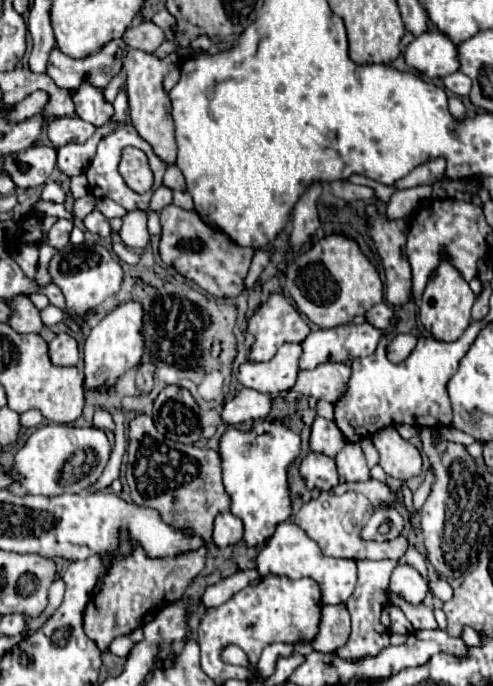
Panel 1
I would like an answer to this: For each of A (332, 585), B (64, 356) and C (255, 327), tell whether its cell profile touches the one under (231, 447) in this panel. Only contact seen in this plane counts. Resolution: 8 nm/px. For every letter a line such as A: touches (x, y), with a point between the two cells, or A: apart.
A: touches (276, 527)
B: apart
C: apart

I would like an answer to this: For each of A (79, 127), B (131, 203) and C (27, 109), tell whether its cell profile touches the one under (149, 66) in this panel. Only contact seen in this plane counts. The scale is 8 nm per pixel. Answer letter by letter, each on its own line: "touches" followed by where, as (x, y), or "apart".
A: apart
B: touches (147, 142)
C: apart

